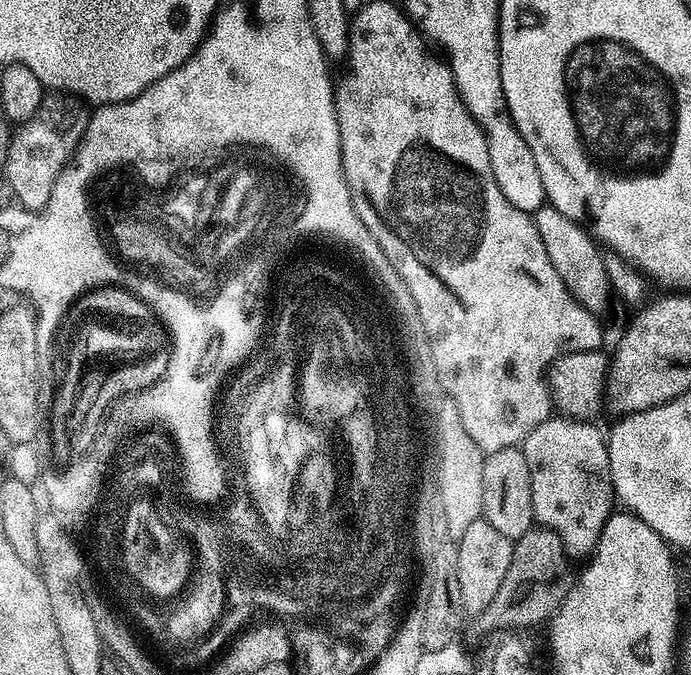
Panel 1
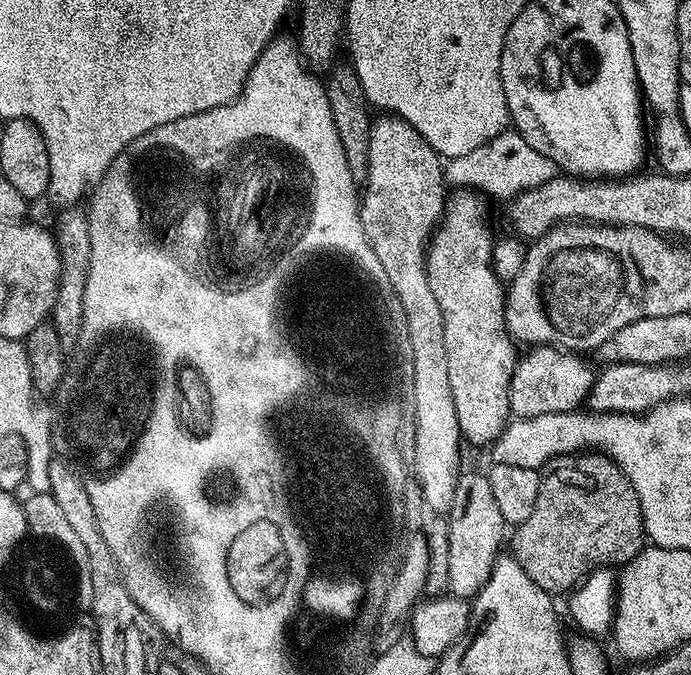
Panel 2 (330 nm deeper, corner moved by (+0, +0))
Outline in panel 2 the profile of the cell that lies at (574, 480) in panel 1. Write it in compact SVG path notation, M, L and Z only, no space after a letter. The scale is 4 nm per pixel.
M536 346L519 357L508 387L508 407L513 417L525 420L538 414L575 412L587 401L597 373L583 355L556 346Z

